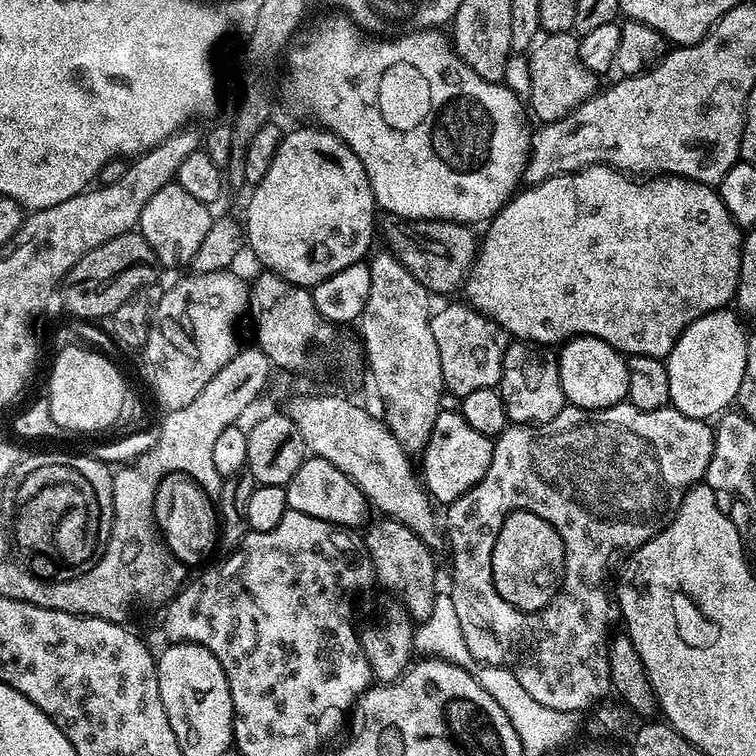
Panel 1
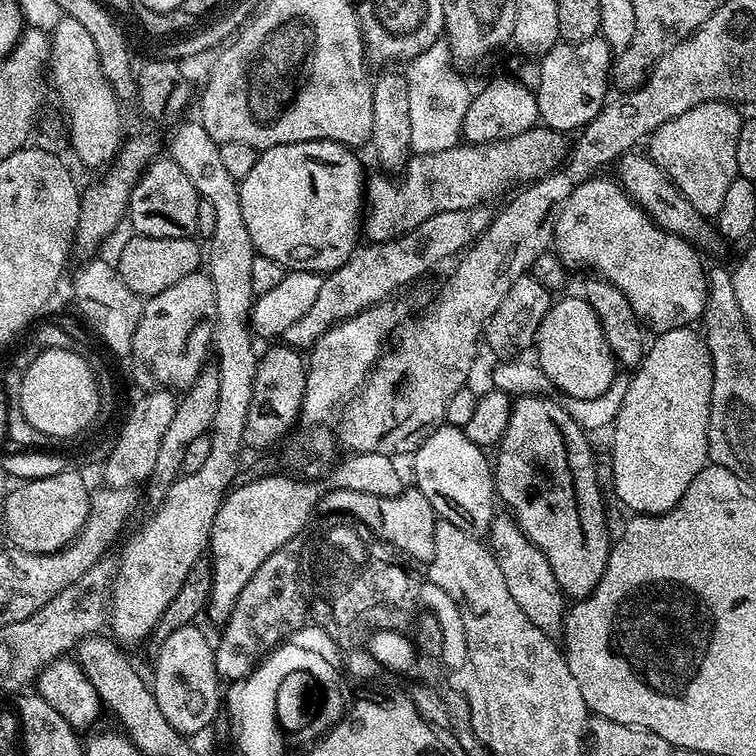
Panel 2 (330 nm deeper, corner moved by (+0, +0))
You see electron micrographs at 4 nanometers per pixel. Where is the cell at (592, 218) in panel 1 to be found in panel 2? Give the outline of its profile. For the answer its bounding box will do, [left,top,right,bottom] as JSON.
[554,178,707,334]

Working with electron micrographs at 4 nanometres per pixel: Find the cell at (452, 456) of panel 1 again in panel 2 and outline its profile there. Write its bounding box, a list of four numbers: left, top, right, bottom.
[410,423,498,538]

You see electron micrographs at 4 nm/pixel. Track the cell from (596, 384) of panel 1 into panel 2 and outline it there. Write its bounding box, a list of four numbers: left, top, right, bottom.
[534,295,618,398]

